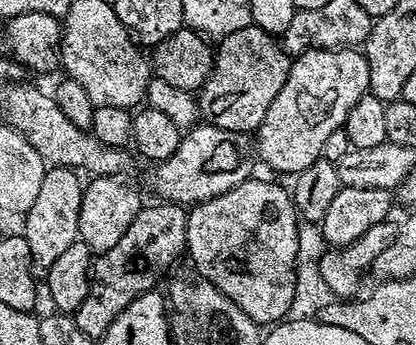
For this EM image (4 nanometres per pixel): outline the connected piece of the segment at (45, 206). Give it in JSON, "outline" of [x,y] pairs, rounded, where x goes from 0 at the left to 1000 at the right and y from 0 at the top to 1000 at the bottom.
{"outline":[[[159,481],[115,484],[84,591],[75,591],[75,603],[55,623],[55,675],[65,696],[65,719],[75,719],[75,777],[82,806],[91,812],[106,809],[123,765],[132,765],[149,730],[188,699],[190,591],[200,528],[185,516],[192,516],[188,496],[163,493]]]}

